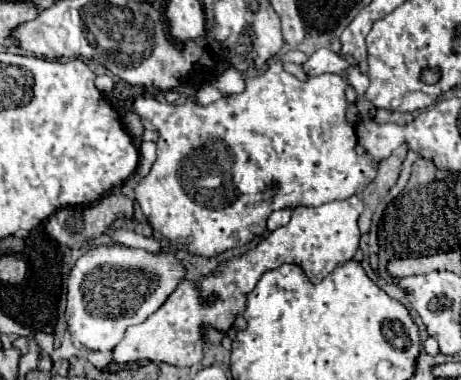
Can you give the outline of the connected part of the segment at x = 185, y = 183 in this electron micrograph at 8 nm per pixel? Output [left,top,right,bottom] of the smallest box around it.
[133,58,377,258]

